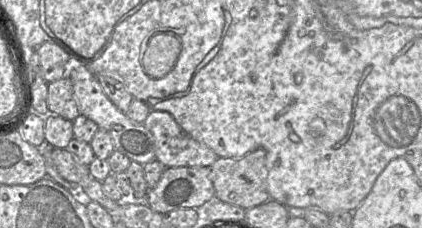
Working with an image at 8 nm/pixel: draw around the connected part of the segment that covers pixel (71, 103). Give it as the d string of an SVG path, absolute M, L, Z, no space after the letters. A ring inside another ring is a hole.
M69 77L48 83L47 104L50 114L56 114L67 120L73 121L79 110L75 100L73 86Z

